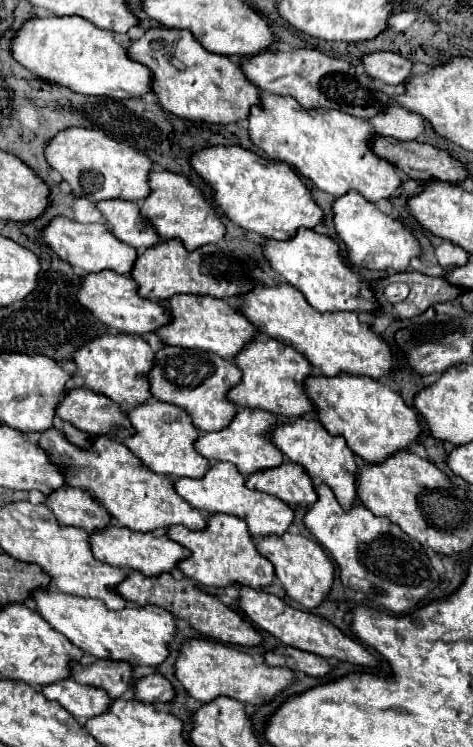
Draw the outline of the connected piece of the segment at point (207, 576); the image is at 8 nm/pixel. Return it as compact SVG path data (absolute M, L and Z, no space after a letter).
M213 514L209 518L209 528L205 530L189 530L189 528L169 528L169 538L183 544L191 550L191 558L179 562L179 570L191 580L199 582L207 588L227 588L233 584L247 586L253 590L261 590L273 584L275 568L273 564L261 556L253 544L253 536L249 534L247 522L227 514Z

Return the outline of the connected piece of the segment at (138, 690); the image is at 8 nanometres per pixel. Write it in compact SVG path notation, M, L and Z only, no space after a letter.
M151 674L135 682L135 698L141 702L171 702L175 698L175 690L171 682L161 674Z

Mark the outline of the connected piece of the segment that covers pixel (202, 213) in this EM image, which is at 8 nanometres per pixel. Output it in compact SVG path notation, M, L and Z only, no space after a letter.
M153 172L149 176L149 186L151 194L147 200L139 202L141 212L147 220L151 220L153 228L159 232L161 240L171 240L171 238L181 238L187 250L195 250L205 244L215 244L223 240L225 236L225 224L219 218L217 206L205 192L191 184L189 178L173 172Z

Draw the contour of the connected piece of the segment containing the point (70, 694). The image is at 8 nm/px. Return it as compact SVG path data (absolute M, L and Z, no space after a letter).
M67 680L63 684L51 684L51 688L43 688L47 700L59 702L71 716L77 720L89 720L99 714L105 714L111 706L111 698L101 688L87 688L77 684L75 680Z

